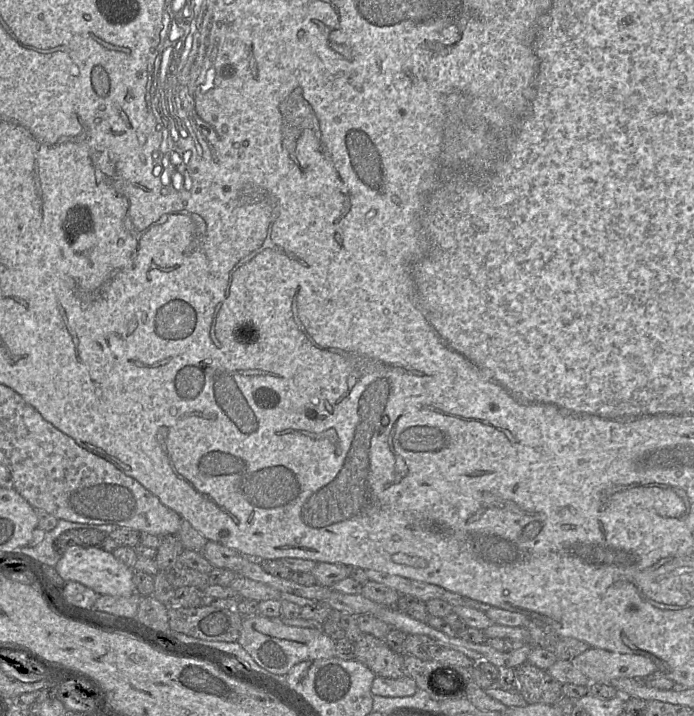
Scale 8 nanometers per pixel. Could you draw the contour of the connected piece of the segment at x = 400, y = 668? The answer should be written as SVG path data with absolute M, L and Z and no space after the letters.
M362 634L354 642L354 659L367 666L375 676L399 678L404 676L403 655L392 651L384 639Z

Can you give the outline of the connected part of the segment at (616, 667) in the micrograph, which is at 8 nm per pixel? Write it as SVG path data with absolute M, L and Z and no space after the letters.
M590 647L570 660L591 683L610 684L614 679L643 679L657 670L649 658Z

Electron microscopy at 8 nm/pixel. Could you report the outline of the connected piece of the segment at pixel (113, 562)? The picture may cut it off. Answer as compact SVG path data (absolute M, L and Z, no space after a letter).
M71 546L66 548L55 569L64 581L79 582L99 595L129 597L135 593L133 583L135 570L133 567L126 566L112 552L107 552L100 546Z

